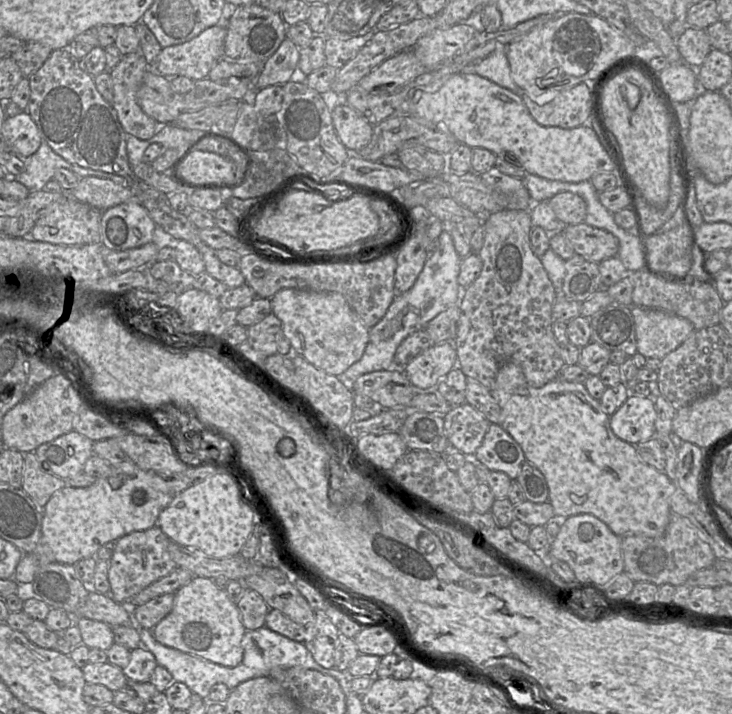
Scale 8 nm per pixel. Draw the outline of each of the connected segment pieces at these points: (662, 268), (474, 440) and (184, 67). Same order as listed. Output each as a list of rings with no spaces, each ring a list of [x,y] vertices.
[[[678,207],[670,220],[645,240],[650,266],[665,277],[684,280],[692,266],[694,244],[694,230]]]
[[[468,403],[453,407],[443,419],[449,445],[465,456],[475,454],[491,424],[482,413]]]
[[[211,26],[189,41],[162,48],[155,72],[166,78],[185,76],[192,80],[207,78],[212,67],[223,57],[226,29]]]

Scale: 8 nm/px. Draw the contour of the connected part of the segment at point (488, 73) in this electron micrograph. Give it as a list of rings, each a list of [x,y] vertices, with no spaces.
[[[506,45],[497,46],[490,55],[473,65],[473,71],[518,96],[526,93],[511,77]]]

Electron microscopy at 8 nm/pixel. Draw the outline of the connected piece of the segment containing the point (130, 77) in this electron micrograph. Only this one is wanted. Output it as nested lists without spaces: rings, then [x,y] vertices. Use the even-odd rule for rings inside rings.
[[[140,47],[137,51],[125,54],[110,71],[113,83],[113,108],[127,134],[141,140],[153,137],[160,124],[146,115],[137,102],[137,91],[147,71],[151,71]]]

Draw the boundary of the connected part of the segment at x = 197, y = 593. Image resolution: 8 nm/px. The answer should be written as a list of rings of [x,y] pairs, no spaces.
[[[194,577],[175,593],[171,612],[152,630],[161,644],[190,653],[225,667],[236,667],[243,659],[244,627],[237,604],[212,579]]]

